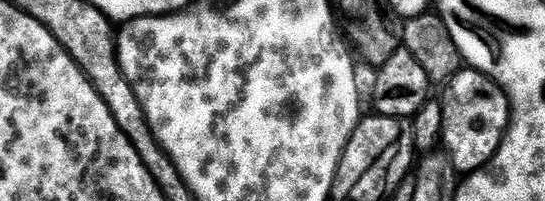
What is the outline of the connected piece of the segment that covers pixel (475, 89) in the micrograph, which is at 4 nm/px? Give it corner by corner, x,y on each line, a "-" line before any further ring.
462,69
455,78
449,80
445,91
445,104
441,107
441,135
445,138
444,154
453,162
458,173
472,173
493,160
493,154
499,149
505,131
509,128
509,99
503,90
492,79
481,71

